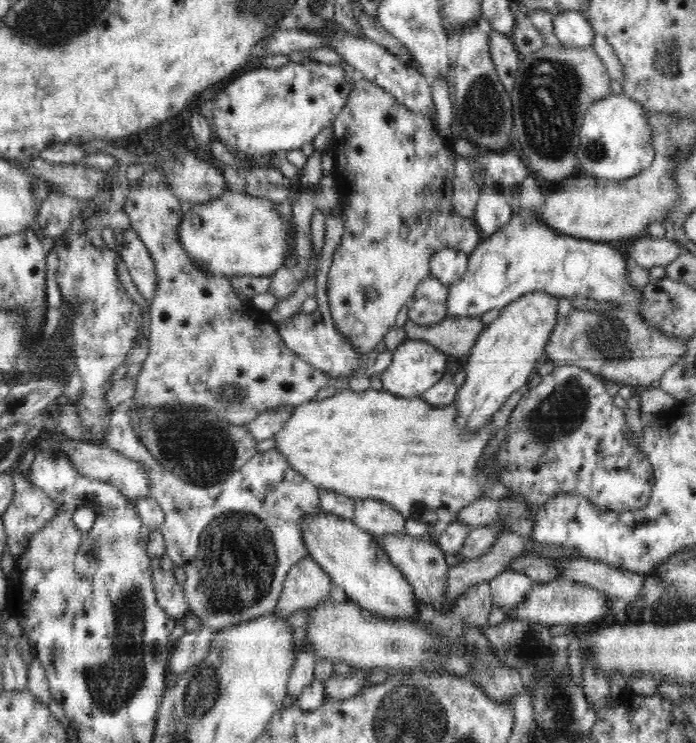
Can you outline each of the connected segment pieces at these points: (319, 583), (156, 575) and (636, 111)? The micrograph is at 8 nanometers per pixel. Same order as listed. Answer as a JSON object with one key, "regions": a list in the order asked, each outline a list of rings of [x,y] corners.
{"regions":[[[[310,556],[302,558],[286,574],[274,613],[288,618],[296,610],[316,607],[330,600],[332,586],[330,576]]],[[[154,570],[152,581],[154,581],[156,600],[162,610],[175,620],[184,618],[189,610],[188,599],[173,572]]],[[[620,95],[592,103],[583,116],[576,158],[586,175],[599,179],[621,181],[639,175],[654,160],[650,127],[638,101]]]]}

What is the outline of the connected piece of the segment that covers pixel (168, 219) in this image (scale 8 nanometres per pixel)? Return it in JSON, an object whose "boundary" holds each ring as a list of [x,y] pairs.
{"boundary":[[[151,165],[147,166],[138,185],[128,188],[127,199],[122,208],[129,216],[132,230],[138,234],[146,245],[146,250],[152,255],[154,269],[158,275],[158,288],[154,298],[150,300],[147,357],[142,362],[142,372],[134,377],[136,388],[130,408],[130,422],[133,428],[138,430],[142,421],[148,424],[160,407],[194,406],[214,413],[218,419],[230,425],[245,426],[257,416],[276,407],[297,407],[312,400],[321,388],[332,384],[332,378],[323,370],[302,360],[282,343],[276,324],[269,320],[269,313],[259,311],[252,304],[250,308],[238,306],[240,299],[236,297],[229,277],[214,274],[212,270],[198,266],[188,256],[177,240],[183,217],[180,204],[180,197],[170,191],[170,183],[164,171]]]}

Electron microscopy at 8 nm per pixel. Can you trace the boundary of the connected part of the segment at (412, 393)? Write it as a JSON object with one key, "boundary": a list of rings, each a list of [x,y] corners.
{"boundary":[[[406,339],[392,353],[391,364],[380,374],[382,390],[390,391],[400,397],[420,397],[424,391],[433,387],[446,372],[448,358],[430,343]]]}

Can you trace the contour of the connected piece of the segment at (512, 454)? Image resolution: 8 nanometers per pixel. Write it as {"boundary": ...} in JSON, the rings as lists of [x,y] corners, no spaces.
{"boundary":[[[563,364],[554,367],[552,372],[541,377],[541,382],[536,387],[530,388],[529,391],[525,392],[520,399],[518,399],[517,405],[509,418],[508,426],[506,426],[508,432],[507,438],[496,454],[495,460],[497,460],[497,462],[495,463],[495,468],[497,468],[497,472],[501,474],[500,482],[508,488],[504,498],[518,499],[521,503],[525,503],[527,507],[529,504],[533,511],[533,524],[535,524],[535,516],[537,515],[537,511],[540,510],[540,506],[546,506],[546,502],[552,500],[556,494],[568,494],[568,492],[578,494],[593,502],[597,508],[616,513],[640,510],[642,506],[648,504],[648,500],[651,500],[650,496],[652,488],[654,488],[654,469],[652,469],[652,464],[648,461],[648,458],[640,453],[639,448],[626,441],[624,412],[614,405],[613,397],[608,395],[604,387],[605,382],[606,380],[600,378],[598,375],[594,375],[594,373],[590,373],[590,371],[586,369]]]}

